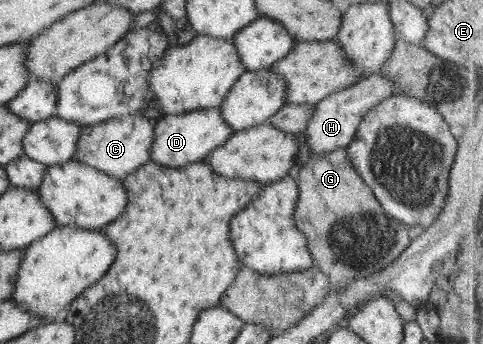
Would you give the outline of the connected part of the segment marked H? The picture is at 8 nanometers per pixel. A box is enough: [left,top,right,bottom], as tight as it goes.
[305,73,395,156]

